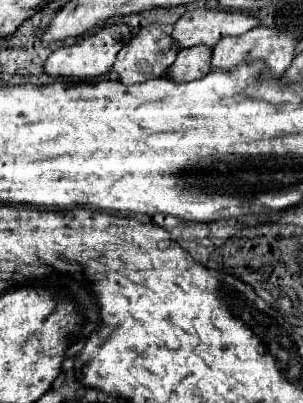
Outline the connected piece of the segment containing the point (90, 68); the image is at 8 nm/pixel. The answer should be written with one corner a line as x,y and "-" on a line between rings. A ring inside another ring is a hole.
106,25
98,33
86,35
80,43
66,45
66,47
60,47
54,53
50,53
50,57
46,59
46,65
44,65
46,73
50,73
50,75
62,75
62,77
82,77
82,79
104,75
114,65
118,51
130,39
132,39
132,33
130,33
128,25

